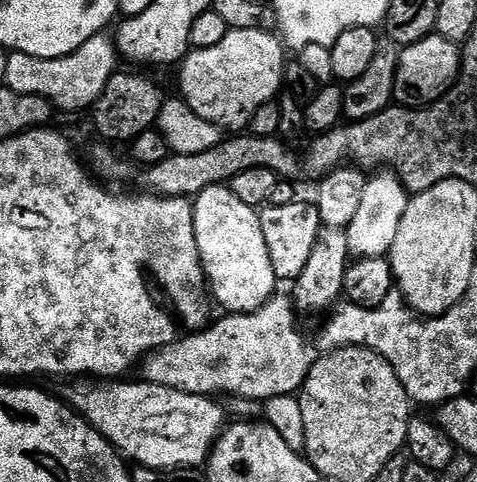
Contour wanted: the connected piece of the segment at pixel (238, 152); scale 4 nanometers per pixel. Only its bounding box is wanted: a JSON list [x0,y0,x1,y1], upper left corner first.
[142,135,295,199]

